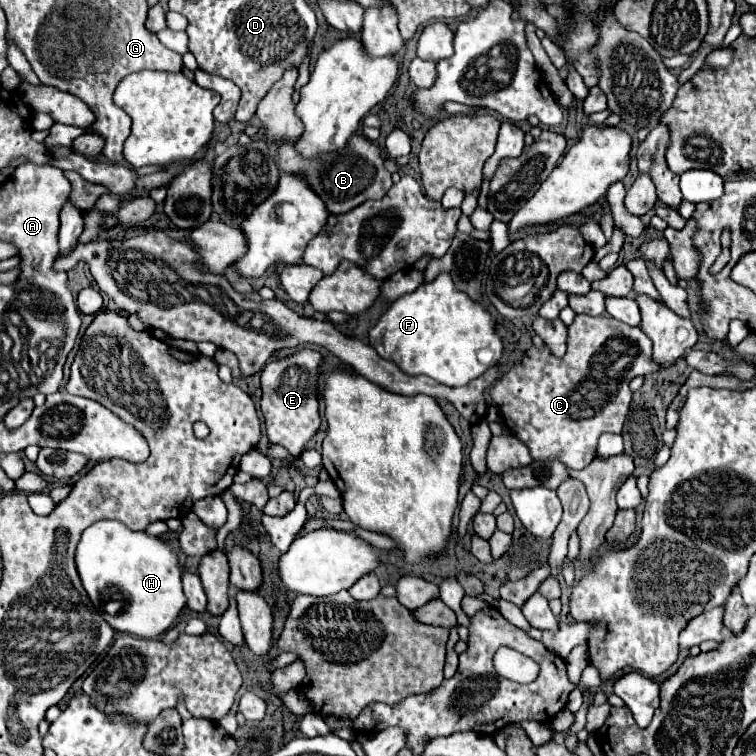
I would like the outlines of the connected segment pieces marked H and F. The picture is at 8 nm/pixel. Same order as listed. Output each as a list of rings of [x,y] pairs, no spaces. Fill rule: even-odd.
[[[97,521],[87,527],[81,535],[75,563],[83,587],[91,597],[91,603],[101,613],[101,617],[119,633],[129,633],[141,639],[155,639],[175,625],[181,609],[187,605],[181,585],[185,569],[179,563],[177,553],[161,537],[153,537],[145,531],[131,531],[121,521]]]
[[[441,273],[431,283],[423,283],[417,291],[393,301],[369,331],[369,345],[383,359],[397,363],[409,375],[435,377],[435,381],[449,387],[467,385],[477,379],[495,365],[503,353],[503,341],[495,333],[495,319],[491,313],[467,293],[455,289],[449,273]],[[485,347],[495,351],[489,365],[477,359],[477,353]]]

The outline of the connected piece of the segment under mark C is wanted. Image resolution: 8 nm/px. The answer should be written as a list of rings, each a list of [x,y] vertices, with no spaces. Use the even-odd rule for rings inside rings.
[[[577,315],[569,327],[567,353],[563,357],[551,355],[547,347],[527,349],[519,361],[499,379],[499,383],[491,387],[491,397],[497,403],[507,429],[529,447],[533,459],[551,459],[561,461],[571,469],[585,469],[593,461],[593,451],[599,435],[605,431],[623,431],[623,423],[631,405],[629,381],[637,375],[647,375],[657,369],[659,365],[651,359],[651,341],[639,327],[619,323],[609,315]]]

